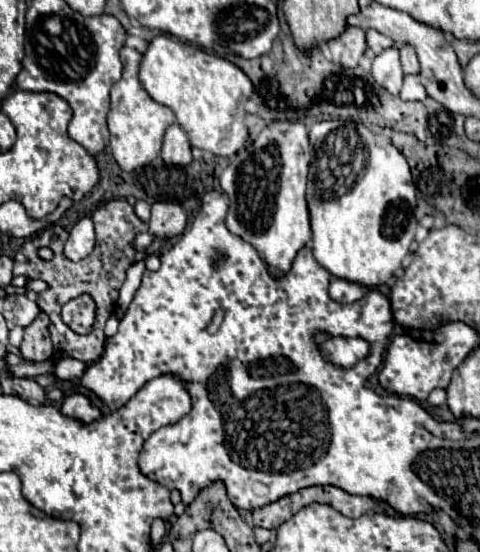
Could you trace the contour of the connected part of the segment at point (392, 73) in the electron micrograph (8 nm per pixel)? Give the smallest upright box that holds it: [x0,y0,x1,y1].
[372,47,402,95]

